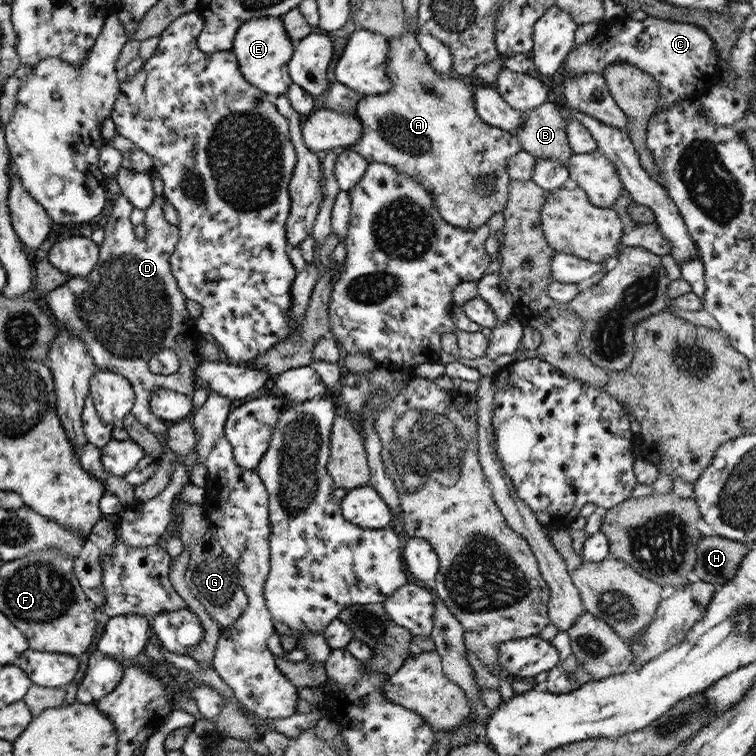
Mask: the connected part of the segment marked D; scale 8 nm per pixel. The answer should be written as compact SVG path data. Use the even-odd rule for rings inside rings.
M122 194L117 200L113 200L112 212L102 224L104 241L99 246L99 257L96 266L88 277L71 277L66 284L55 288L46 294L46 300L50 302L50 309L54 317L63 326L85 341L85 347L89 349L94 365L97 369L113 370L122 374L132 384L136 394L136 403L131 410L132 415L152 432L162 445L162 454L169 454L170 450L165 433L167 426L150 409L148 395L152 390L162 388L164 390L176 390L192 398L194 390L194 368L197 368L199 342L203 336L197 330L196 322L191 319L186 309L187 298L181 290L172 274L170 255L179 239L178 227L164 219L164 198L154 196L154 202L145 210L146 236L137 238L134 233L134 225L130 223L130 213L133 204ZM164 349L172 349L180 358L180 369L173 374L162 375L150 372L149 361L158 352Z

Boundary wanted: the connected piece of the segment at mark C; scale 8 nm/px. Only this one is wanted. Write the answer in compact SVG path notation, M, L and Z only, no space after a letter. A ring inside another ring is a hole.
M649 16L643 20L626 20L620 26L620 40L618 40L618 20L612 24L608 34L600 34L598 38L580 43L573 47L566 59L566 74L594 74L602 72L616 62L628 62L650 74L658 88L657 110L672 108L684 98L701 96L710 88L715 88L714 78L718 72L719 58L712 37L700 26L692 23L667 21ZM596 50L596 56L594 52ZM600 50L600 60L598 60ZM604 52L604 54L602 54Z

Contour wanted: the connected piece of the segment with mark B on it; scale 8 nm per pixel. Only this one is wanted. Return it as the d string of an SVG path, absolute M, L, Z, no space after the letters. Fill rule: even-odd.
M543 102L524 112L524 116L525 124L515 133L523 150L536 158L552 158L567 166L574 152L566 136L567 122L554 103Z

